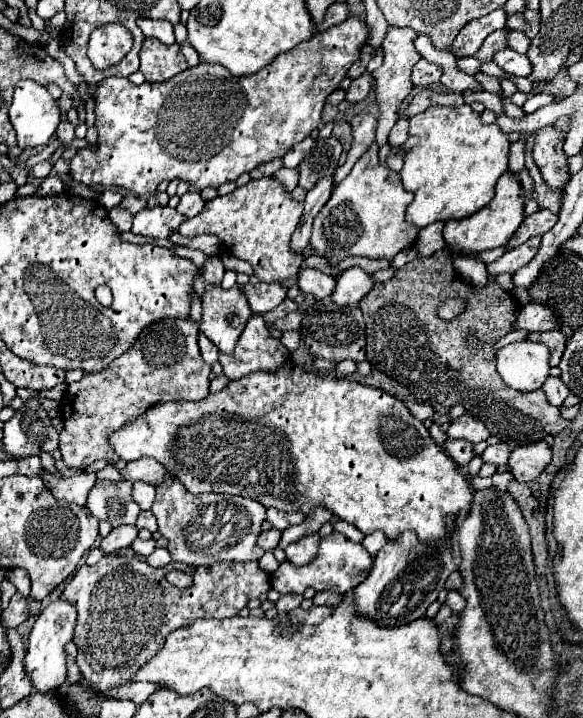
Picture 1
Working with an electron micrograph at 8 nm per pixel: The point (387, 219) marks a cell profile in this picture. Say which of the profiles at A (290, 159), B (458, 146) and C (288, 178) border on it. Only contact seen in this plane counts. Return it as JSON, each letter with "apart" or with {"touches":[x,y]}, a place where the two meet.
{"A":"apart","B":{"touches":[409,203]},"C":"apart"}

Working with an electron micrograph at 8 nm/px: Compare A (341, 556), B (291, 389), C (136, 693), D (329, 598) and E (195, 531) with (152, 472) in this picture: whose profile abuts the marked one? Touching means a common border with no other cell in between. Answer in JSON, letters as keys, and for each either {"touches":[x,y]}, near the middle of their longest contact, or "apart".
{"A":"apart","B":{"touches":[154,459]},"C":"apart","D":"apart","E":{"touches":[163,482]}}

